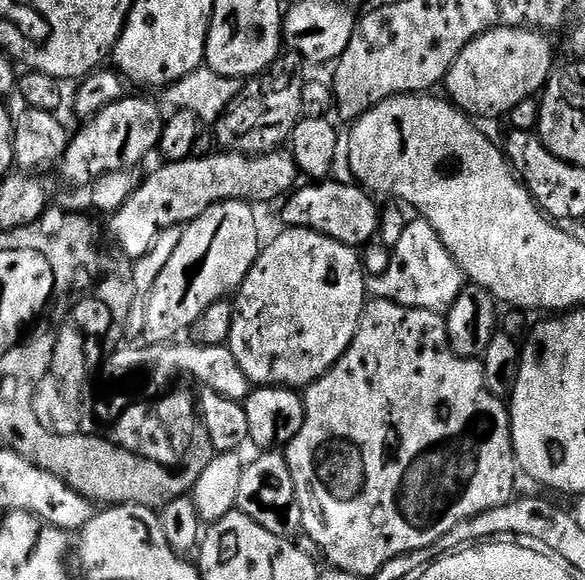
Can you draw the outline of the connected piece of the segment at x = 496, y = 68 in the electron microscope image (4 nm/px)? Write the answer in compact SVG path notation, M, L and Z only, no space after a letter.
M527 27L489 29L454 59L442 82L443 88L448 88L447 100L472 119L511 114L522 99L536 97L554 72L552 45L547 40L551 41L543 32Z

